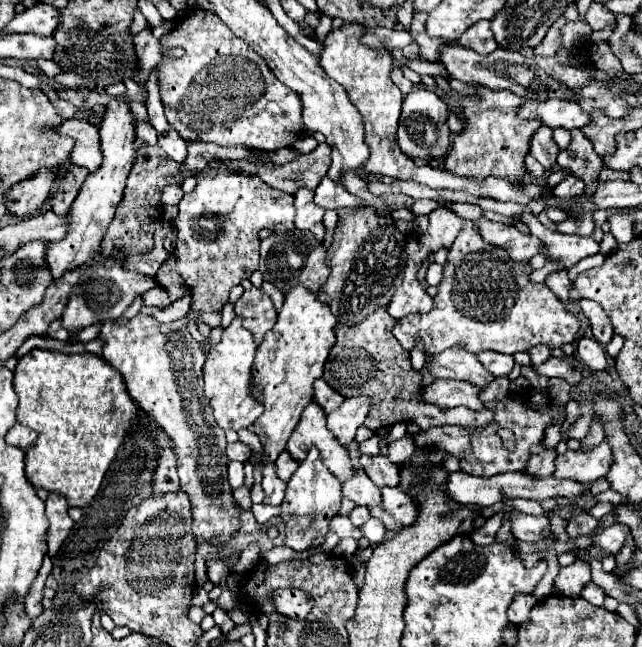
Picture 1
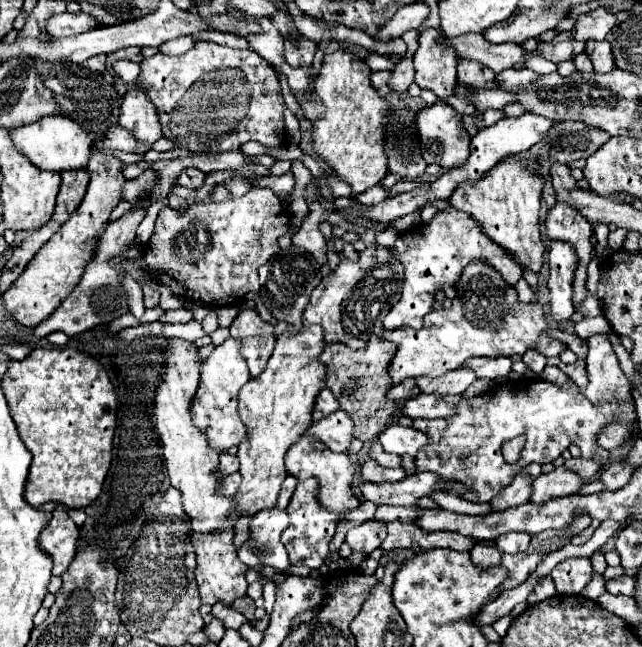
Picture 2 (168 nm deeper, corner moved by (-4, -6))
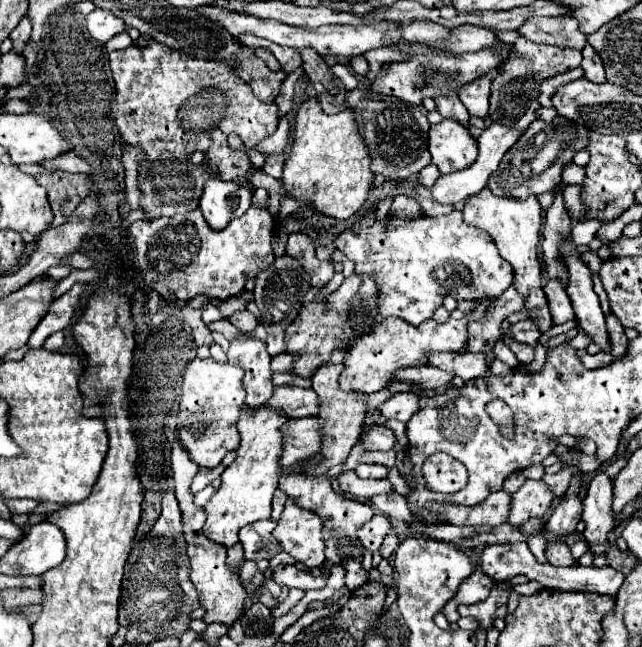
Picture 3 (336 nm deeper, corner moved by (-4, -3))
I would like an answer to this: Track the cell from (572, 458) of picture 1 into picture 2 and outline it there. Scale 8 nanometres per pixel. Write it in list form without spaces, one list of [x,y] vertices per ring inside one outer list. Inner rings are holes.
[[[560,466],[548,474],[540,474],[532,482],[530,502],[532,504],[544,504],[544,502],[554,500],[554,498],[570,496],[570,494],[578,492],[582,488],[582,484],[584,484],[584,480],[578,474]]]

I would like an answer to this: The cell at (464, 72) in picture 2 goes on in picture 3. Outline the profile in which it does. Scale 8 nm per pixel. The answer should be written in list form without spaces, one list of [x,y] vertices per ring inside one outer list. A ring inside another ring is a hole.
[[[498,65],[498,67],[492,69],[492,71],[488,71],[486,75],[474,79],[472,83],[464,85],[464,87],[458,91],[458,97],[460,97],[460,101],[464,103],[464,107],[468,109],[470,115],[476,115],[476,117],[488,115],[490,87],[492,87],[494,75],[498,75],[498,71],[502,71],[502,65]]]

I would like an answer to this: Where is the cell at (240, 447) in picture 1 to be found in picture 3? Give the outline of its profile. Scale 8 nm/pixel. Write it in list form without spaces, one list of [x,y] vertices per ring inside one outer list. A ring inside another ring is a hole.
[[[218,465],[218,467],[202,467],[198,471],[198,475],[192,479],[192,493],[202,491],[206,485],[210,485],[214,479],[218,479],[224,469],[226,469],[224,465]]]

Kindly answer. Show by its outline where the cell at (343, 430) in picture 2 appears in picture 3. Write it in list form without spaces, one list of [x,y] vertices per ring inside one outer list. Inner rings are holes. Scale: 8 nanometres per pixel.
[[[310,417],[310,419],[290,419],[284,429],[284,453],[280,463],[290,467],[292,463],[318,455],[322,451],[322,437],[320,431],[324,429],[326,419]]]

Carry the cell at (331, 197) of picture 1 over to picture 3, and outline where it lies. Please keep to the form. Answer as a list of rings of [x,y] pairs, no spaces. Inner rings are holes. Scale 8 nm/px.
[[[492,123],[488,125],[482,135],[476,139],[478,141],[478,159],[466,167],[466,169],[460,169],[460,171],[454,171],[454,173],[448,173],[448,175],[440,175],[436,179],[436,183],[432,185],[432,201],[436,203],[442,203],[442,205],[454,205],[458,201],[464,201],[468,199],[470,195],[476,195],[478,191],[482,191],[488,183],[488,177],[498,169],[498,163],[502,161],[504,153],[514,147],[514,143],[520,139],[524,131],[518,131],[514,127],[508,127],[508,125],[502,125],[502,123]]]

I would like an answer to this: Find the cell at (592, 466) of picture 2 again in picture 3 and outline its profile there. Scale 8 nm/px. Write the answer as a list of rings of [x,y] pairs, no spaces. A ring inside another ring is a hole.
[[[562,467],[558,473],[546,473],[542,479],[544,479],[544,483],[548,483],[550,491],[554,491],[556,497],[562,497],[566,493],[566,487],[570,485],[572,469],[570,467]]]

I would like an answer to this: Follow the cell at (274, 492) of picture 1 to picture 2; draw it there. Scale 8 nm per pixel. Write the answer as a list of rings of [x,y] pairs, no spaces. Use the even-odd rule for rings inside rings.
[[[262,510],[250,522],[250,538],[256,540],[256,554],[264,566],[286,570],[290,566],[288,552],[280,542],[280,534],[288,528],[286,510]]]

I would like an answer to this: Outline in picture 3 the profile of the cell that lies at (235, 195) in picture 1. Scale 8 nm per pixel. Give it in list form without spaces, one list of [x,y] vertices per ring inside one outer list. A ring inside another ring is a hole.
[[[254,189],[252,207],[242,217],[232,219],[222,231],[214,231],[202,219],[200,209],[186,215],[154,219],[154,223],[132,223],[130,235],[136,247],[136,265],[146,285],[162,299],[174,299],[178,305],[184,305],[184,301],[200,293],[220,301],[240,295],[246,281],[254,279],[258,271],[274,261],[272,239],[276,221],[268,211],[268,197],[266,189]]]

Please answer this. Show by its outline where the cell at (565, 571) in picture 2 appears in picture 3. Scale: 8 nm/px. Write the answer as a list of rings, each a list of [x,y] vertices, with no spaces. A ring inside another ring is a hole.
[[[550,543],[546,549],[546,557],[548,557],[548,563],[554,567],[570,567],[576,563],[566,543]]]

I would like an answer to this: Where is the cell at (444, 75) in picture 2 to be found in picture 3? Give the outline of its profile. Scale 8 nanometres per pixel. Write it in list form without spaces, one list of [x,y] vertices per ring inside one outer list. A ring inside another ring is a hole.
[[[444,95],[442,99],[436,101],[436,107],[438,107],[438,111],[440,111],[442,117],[456,119],[458,123],[462,123],[462,125],[468,127],[468,117],[470,115],[468,115],[466,107],[462,107],[462,103],[460,103],[460,99],[456,95]]]

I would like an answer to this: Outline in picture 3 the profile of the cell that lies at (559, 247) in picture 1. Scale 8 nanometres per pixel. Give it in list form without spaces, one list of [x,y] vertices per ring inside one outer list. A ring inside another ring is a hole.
[[[550,279],[544,287],[548,305],[550,305],[550,313],[552,313],[552,321],[558,323],[566,323],[568,319],[574,319],[574,311],[570,305],[570,299],[562,287],[562,283],[558,279]]]

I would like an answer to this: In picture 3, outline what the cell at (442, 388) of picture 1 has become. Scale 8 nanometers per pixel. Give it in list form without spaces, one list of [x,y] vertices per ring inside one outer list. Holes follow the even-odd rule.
[[[394,393],[386,403],[378,409],[386,419],[400,419],[408,421],[414,411],[418,411],[418,395],[416,393]]]

